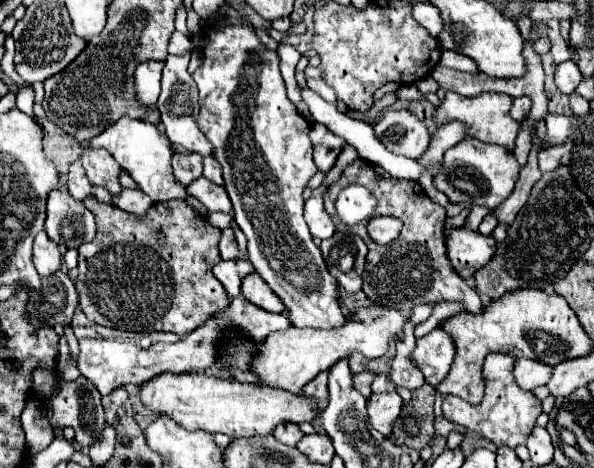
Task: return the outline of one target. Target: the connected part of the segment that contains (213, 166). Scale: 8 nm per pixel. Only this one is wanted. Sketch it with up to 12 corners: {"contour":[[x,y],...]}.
{"contour":[[213,156],[203,158],[203,176],[223,186],[221,164]]}

